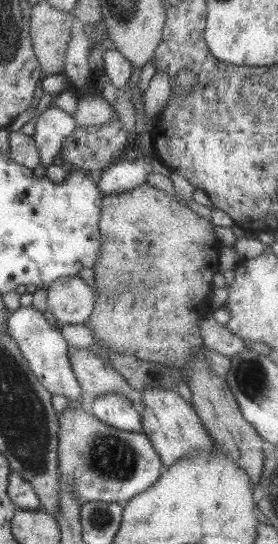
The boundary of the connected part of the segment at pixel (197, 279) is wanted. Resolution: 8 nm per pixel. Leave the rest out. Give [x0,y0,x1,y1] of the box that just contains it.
[84,183,218,369]

